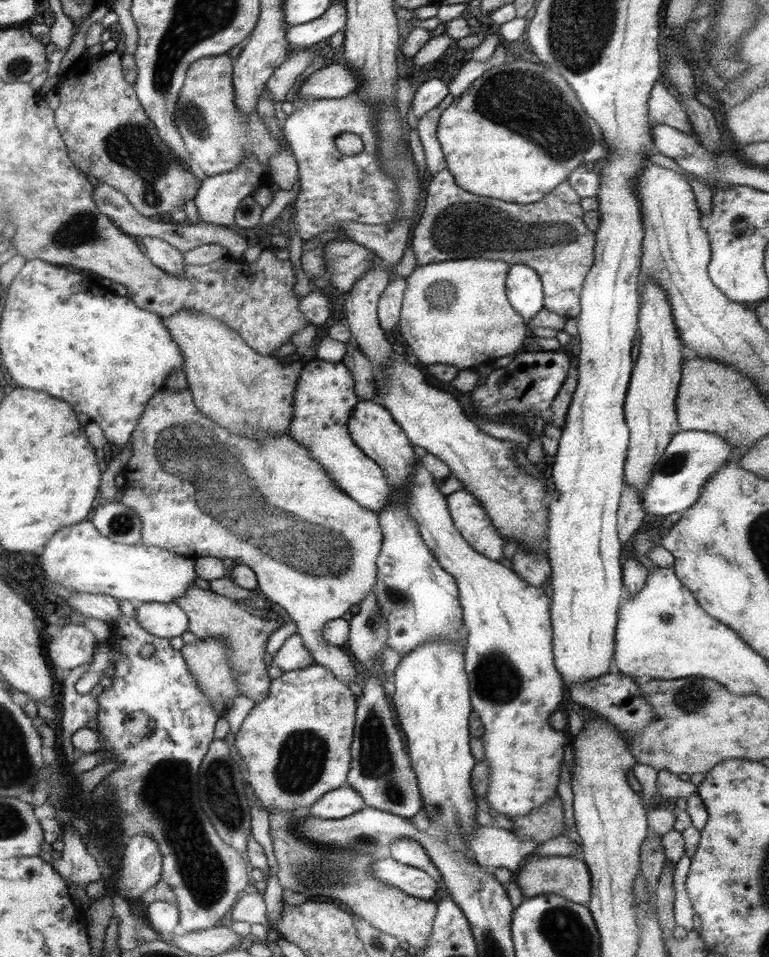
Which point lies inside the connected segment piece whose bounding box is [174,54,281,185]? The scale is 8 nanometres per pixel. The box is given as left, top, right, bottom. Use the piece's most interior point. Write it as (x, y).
(217, 136)

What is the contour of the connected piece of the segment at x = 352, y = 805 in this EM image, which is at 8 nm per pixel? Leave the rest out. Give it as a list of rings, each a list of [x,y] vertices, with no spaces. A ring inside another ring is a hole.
[[[348,784],[331,790],[322,795],[311,807],[307,808],[308,814],[318,818],[338,820],[349,817],[351,814],[362,810],[365,802]]]

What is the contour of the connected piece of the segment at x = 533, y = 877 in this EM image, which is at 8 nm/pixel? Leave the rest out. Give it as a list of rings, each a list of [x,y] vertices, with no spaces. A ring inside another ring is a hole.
[[[535,856],[527,857],[519,867],[516,875],[516,883],[520,887],[524,898],[537,897],[543,894],[557,894],[576,902],[584,904],[591,899],[591,878],[588,867],[582,858],[577,856]]]

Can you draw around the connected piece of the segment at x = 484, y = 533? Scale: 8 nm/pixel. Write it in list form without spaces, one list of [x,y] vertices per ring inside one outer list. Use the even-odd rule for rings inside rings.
[[[466,489],[446,496],[454,526],[466,542],[485,558],[498,562],[504,557],[505,538],[497,533],[481,502]]]

